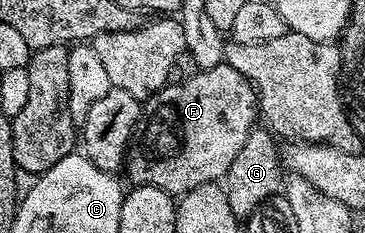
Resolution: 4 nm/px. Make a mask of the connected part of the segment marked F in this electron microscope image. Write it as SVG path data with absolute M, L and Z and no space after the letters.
M222 64L210 70L197 70L182 82L170 81L159 92L144 99L141 119L129 140L127 171L130 183L133 186L154 186L170 196L191 192L191 188L199 188L199 184L220 183L258 122L257 94L253 91L253 83L245 79L243 72L235 72L235 68Z

